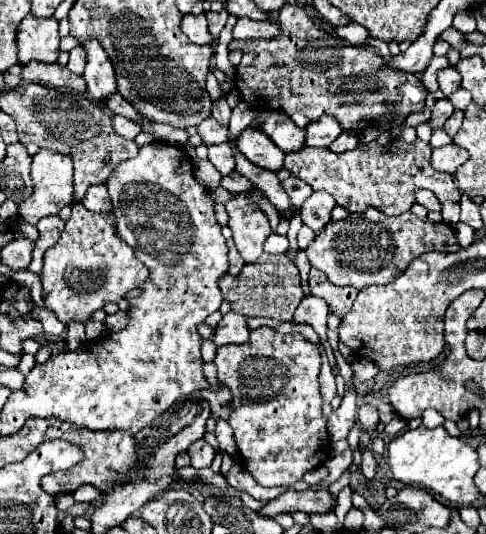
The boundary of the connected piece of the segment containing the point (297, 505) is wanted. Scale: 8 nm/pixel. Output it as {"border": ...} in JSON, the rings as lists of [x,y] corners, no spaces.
{"border":[[[328,489],[324,491],[294,491],[289,490],[278,499],[268,501],[258,515],[262,517],[274,517],[280,513],[292,513],[292,511],[306,511],[306,513],[326,513],[332,507],[332,497]]]}

